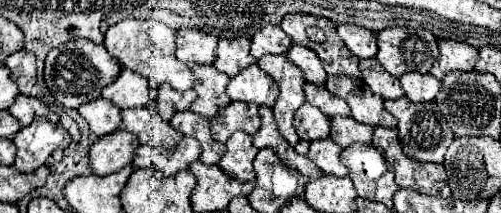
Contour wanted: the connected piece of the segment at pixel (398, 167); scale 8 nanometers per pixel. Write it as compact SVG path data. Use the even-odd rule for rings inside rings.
M377 127L373 133L373 147L383 149L389 165L393 167L395 181L401 189L413 189L425 195L439 195L449 197L449 185L445 179L445 167L441 163L421 163L409 159L397 139L397 129Z

